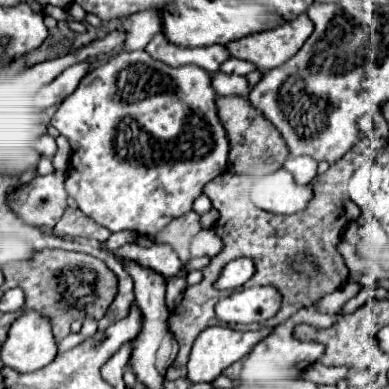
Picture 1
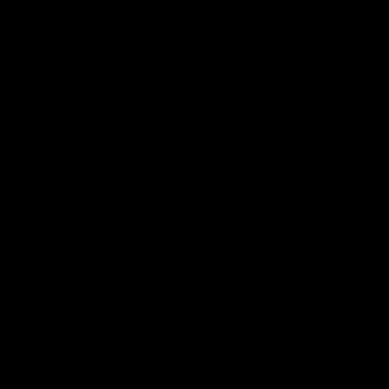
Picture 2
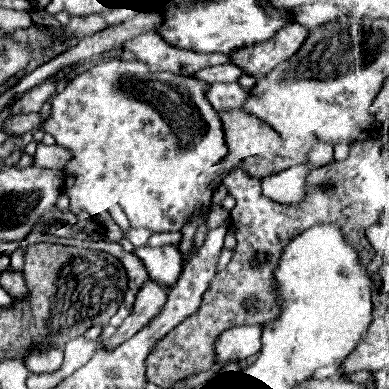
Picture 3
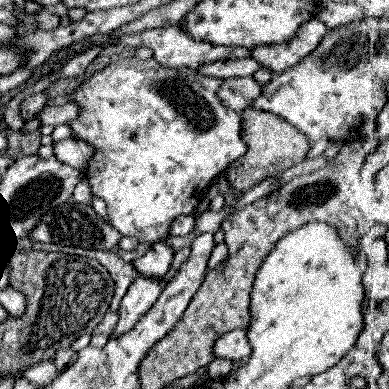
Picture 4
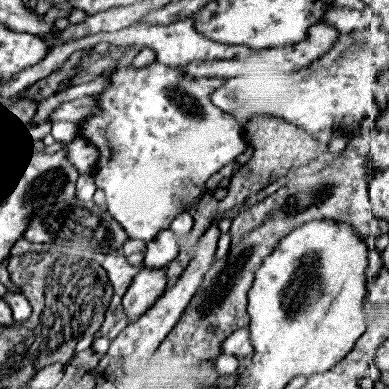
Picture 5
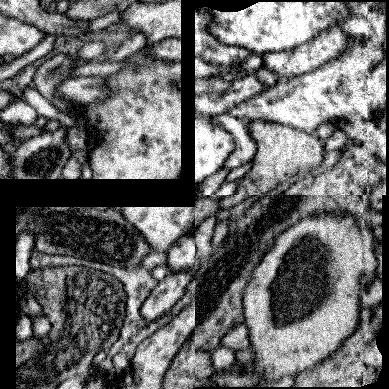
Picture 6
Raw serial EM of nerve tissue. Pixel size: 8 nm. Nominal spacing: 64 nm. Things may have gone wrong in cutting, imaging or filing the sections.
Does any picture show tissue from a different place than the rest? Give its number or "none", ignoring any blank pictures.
none

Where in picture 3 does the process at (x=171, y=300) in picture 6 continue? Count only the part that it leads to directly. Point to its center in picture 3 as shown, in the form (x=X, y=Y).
(x=150, y=302)

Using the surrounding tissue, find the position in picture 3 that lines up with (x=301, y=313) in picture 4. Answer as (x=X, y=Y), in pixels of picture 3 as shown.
(x=315, y=308)

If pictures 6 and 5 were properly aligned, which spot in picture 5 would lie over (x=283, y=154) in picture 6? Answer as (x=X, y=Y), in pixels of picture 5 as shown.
(x=286, y=152)

